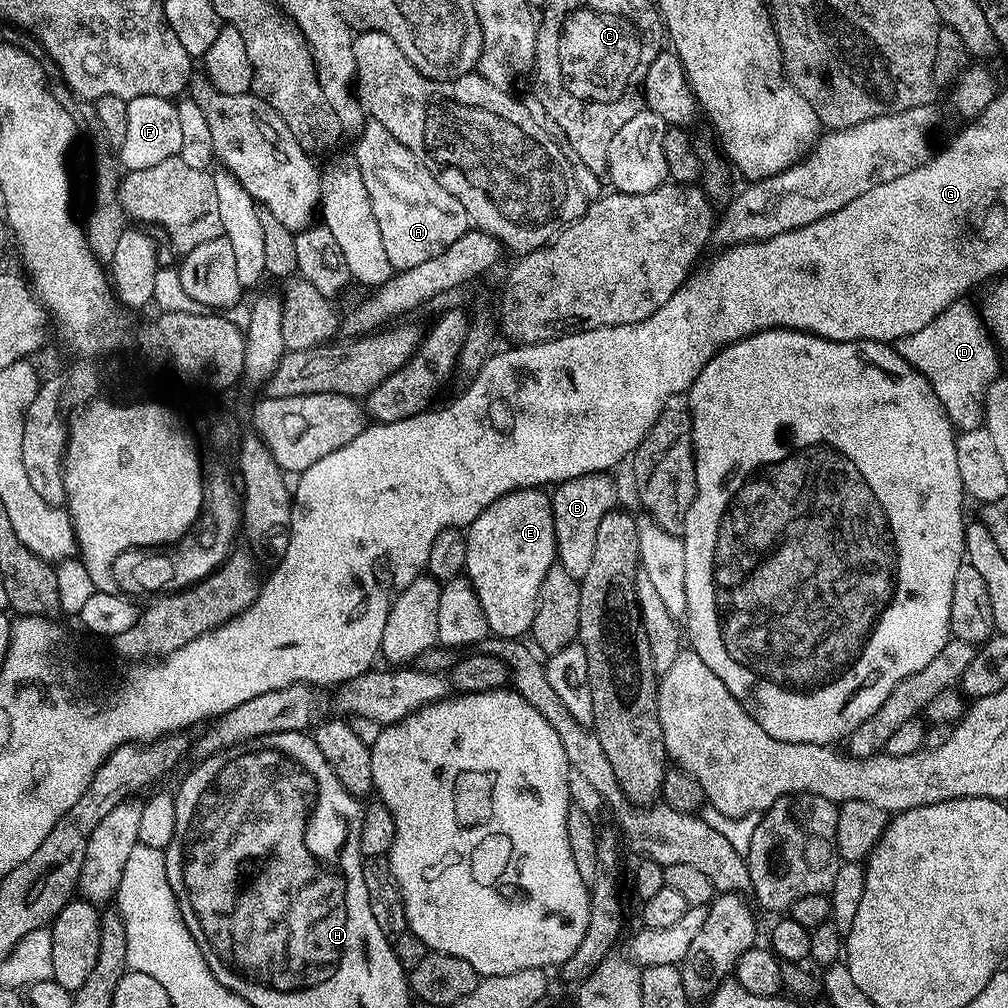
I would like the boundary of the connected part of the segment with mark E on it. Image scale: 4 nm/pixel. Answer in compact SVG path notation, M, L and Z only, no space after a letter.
M539 487L520 488L498 498L468 525L464 545L464 572L478 598L489 633L508 640L523 637L534 622L542 578L546 578L548 571L556 564L556 539L549 493Z

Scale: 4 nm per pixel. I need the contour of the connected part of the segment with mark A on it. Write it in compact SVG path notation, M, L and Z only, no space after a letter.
M369 119L359 132L354 155L361 167L370 206L378 220L386 255L393 269L422 266L422 262L438 258L442 250L470 231L470 221L466 210L462 210L462 202L450 195L431 170L414 158L414 154L410 154L410 150L406 150L406 146L386 130L386 126Z

